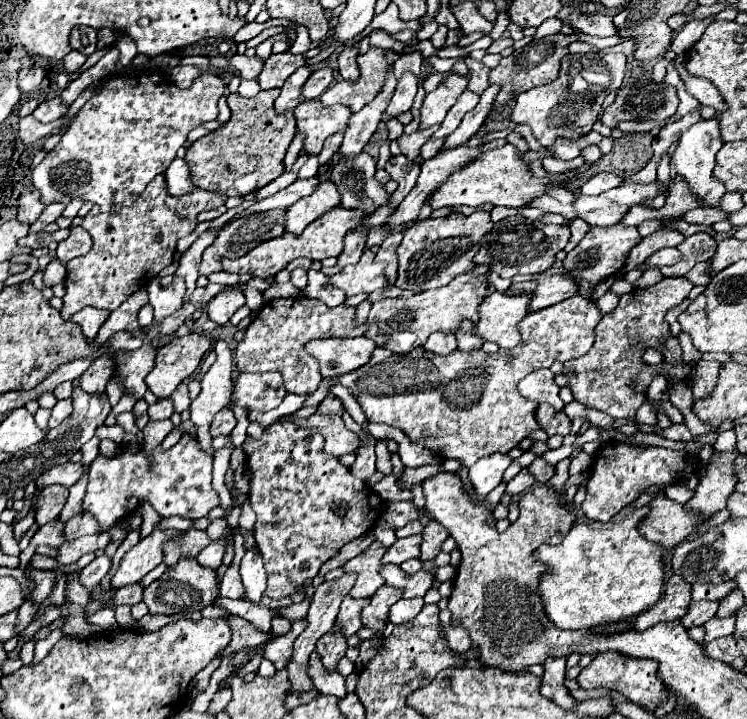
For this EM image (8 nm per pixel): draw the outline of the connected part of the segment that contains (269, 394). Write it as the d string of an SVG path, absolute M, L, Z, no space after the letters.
M279 372L239 374L233 386L235 404L245 408L247 412L251 410L267 412L271 408L277 408L283 396L285 396L285 388Z

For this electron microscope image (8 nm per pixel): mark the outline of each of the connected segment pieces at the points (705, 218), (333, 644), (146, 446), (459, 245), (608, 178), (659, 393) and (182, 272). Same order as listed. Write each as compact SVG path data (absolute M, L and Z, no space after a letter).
M695 208L683 214L683 220L687 220L689 224L705 224L705 226L713 226L719 220L725 220L729 216L729 212L721 210L721 208Z
M327 632L325 636L321 636L321 640L317 640L317 648L315 648L315 652L321 656L325 670L329 672L337 668L337 662L345 656L345 650L347 650L347 642L345 636L339 632Z
M159 420L159 422L149 422L145 428L143 428L143 436L145 436L145 442L143 442L143 450L147 452L147 456L151 458L151 452L163 442L163 438L173 430L175 426L171 424L171 420Z
M473 212L471 216L465 214L449 214L445 218L429 218L423 222L413 224L411 228L407 228L403 232L403 240L397 248L397 256L399 256L399 276L397 276L397 286L403 290L411 290L411 292L425 292L431 288L439 288L449 284L457 274L465 274L469 270L475 268L473 264L473 256L481 244L481 236L485 232L493 230L493 222L489 212Z
M599 172L591 178L587 178L581 186L579 186L579 194L601 194L613 186L619 186L621 178L609 172Z
M657 374L647 389L647 397L651 400L661 400L666 398L668 395L666 393L668 393L668 382L664 376Z
M209 228L205 230L193 244L187 252L183 252L183 256L179 258L179 268L175 272L175 276L183 278L185 280L185 286L187 286L187 292L183 296L183 304L189 302L191 294L195 292L197 288L197 278L199 278L199 262L201 262L201 254L205 248L209 248L213 244L213 240L217 238L221 228Z

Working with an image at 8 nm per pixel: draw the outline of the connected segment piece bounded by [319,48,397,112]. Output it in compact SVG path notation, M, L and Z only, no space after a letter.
M369 48L367 54L359 54L357 56L357 66L361 72L359 80L355 80L355 82L341 80L341 82L329 86L329 90L325 94L321 94L319 100L325 106L345 104L353 112L361 110L363 104L373 100L373 96L377 96L377 92L381 90L381 80L385 78L385 64L389 64L389 60L397 60L397 54L389 56L389 52L391 50Z

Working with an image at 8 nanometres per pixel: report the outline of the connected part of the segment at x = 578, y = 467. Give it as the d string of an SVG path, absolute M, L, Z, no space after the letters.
M580 452L578 456L572 458L569 467L570 475L580 474L582 471L589 470L592 464L592 456L585 453Z

